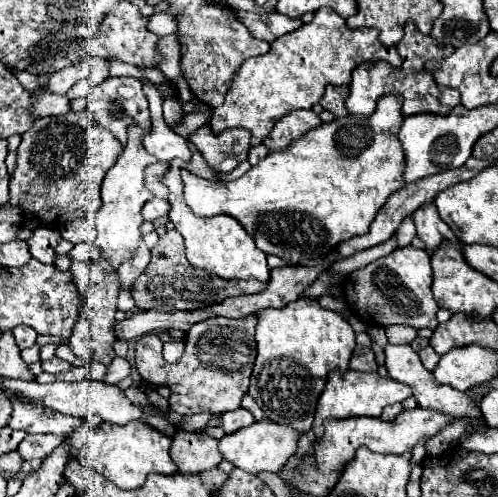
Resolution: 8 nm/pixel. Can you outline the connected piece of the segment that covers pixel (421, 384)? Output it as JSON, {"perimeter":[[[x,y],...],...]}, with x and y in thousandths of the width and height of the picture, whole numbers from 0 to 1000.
{"perimeter":[[[775,694],[771,698],[771,710],[775,710],[775,742],[779,742],[779,755],[803,771],[815,771],[823,783],[827,783],[827,795],[831,803],[839,807],[843,819],[859,819],[859,823],[892,823],[892,831],[912,831],[916,843],[924,839],[944,839],[944,847],[952,851],[948,863],[964,863],[968,859],[968,843],[964,843],[964,831],[956,823],[956,811],[940,799],[940,791],[928,791],[912,779],[900,779],[900,775],[880,775],[871,767],[871,759],[863,759],[863,746],[851,742],[839,710],[823,698],[823,694]]]}

